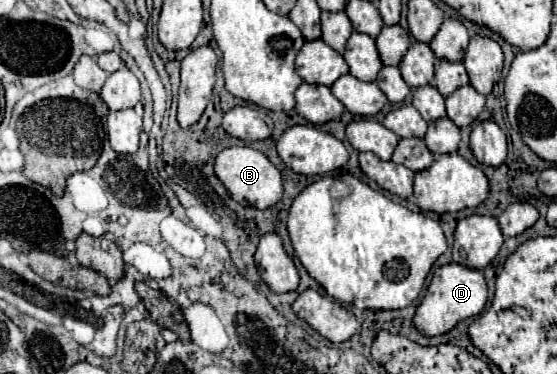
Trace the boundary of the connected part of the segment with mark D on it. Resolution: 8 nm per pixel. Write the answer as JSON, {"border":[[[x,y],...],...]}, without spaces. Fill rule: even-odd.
{"border":[[[455,262],[445,264],[441,268],[437,268],[431,278],[427,294],[415,312],[415,326],[425,336],[443,334],[443,332],[451,330],[457,322],[477,316],[483,310],[485,302],[487,302],[487,282],[485,282],[485,276],[481,270],[467,268],[467,266],[461,266]]]}

